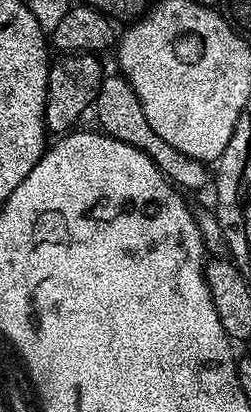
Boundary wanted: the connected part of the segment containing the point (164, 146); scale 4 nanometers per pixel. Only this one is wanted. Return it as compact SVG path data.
M121 74L106 75L102 86L99 87L98 98L93 105L93 112L97 114L98 127L107 135L117 138L118 141L127 142L131 146L137 146L143 153L149 154L153 162L167 179L176 187L189 192L189 190L199 190L206 186L211 180L210 171L207 172L206 163L201 160L189 158L188 155L181 154L179 150L165 142L153 133L153 128L146 121L145 112L141 107L140 99L132 86Z

